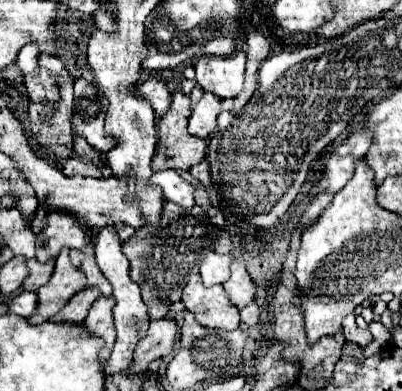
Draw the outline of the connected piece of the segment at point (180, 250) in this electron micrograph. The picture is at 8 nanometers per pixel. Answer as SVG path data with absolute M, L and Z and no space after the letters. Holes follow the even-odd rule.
M173 203L173 205L165 207L161 227L157 231L151 233L149 229L141 227L135 231L135 235L127 243L123 243L123 253L127 255L129 265L131 265L129 275L141 287L143 303L149 307L149 319L163 319L165 313L169 311L169 303L163 303L163 301L159 303L153 297L147 281L161 281L161 297L171 297L171 301L175 301L179 285L185 283L189 279L189 275L197 273L205 253L213 251L213 241L215 241L215 227L209 223L207 213L199 205L191 207L191 211L187 211ZM167 279L171 279L171 283L169 283L171 289L167 285Z

